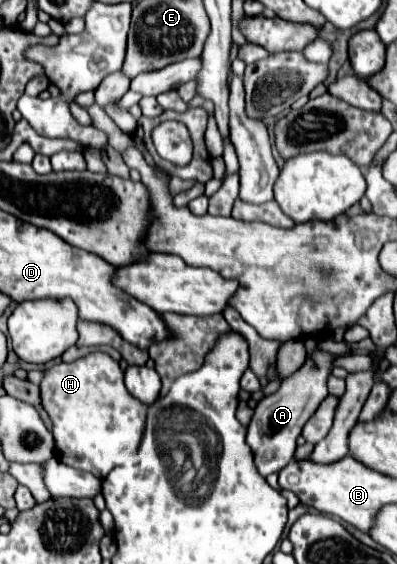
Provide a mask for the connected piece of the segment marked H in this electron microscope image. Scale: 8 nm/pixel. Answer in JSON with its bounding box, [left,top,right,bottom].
[41,351,147,479]

